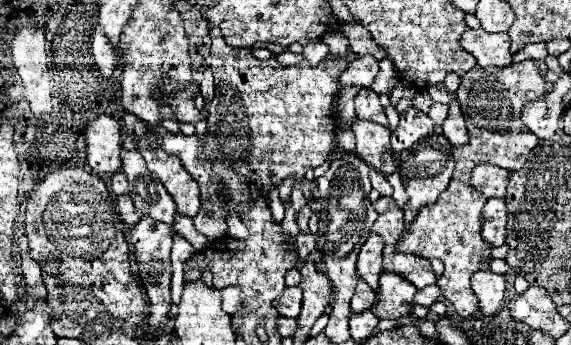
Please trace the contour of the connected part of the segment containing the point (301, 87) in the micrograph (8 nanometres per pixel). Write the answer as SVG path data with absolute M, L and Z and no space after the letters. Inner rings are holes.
M212 26L208 32L212 40L212 72L216 82L216 96L208 104L208 132L206 140L200 142L196 136L184 136L184 134L166 134L162 138L162 148L176 158L180 158L182 166L194 176L194 180L200 184L202 200L210 198L214 204L214 216L206 216L202 210L194 218L194 228L204 234L210 242L220 238L220 234L226 234L226 210L240 212L244 206L248 206L248 186L254 184L256 188L274 188L278 186L286 176L304 176L308 168L316 168L326 162L328 154L336 146L336 126L334 126L334 100L340 92L340 74L346 70L348 62L346 58L330 58L326 56L318 64L310 64L302 60L294 66L282 66L276 62L276 58L258 60L252 56L246 48L232 48L224 42L220 28ZM220 186L224 188L228 206L222 204L218 198Z

